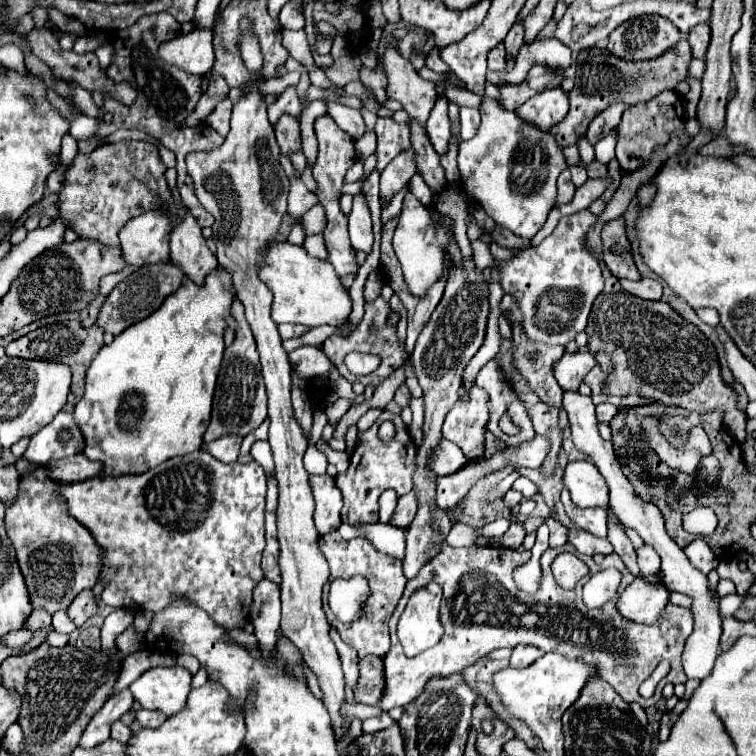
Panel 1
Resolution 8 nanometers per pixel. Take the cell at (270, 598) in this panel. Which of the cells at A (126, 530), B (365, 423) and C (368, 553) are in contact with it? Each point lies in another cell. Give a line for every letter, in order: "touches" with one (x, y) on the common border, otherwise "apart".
A: touches (252, 599)
B: apart
C: apart

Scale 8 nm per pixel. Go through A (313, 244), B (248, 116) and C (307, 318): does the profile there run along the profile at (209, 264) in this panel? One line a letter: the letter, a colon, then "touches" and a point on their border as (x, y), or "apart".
A: apart
B: touches (217, 260)
C: apart

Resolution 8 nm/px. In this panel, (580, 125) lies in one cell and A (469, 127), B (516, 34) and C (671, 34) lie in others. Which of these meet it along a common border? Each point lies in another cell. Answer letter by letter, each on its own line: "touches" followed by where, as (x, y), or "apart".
A: apart
B: apart
C: touches (642, 60)

